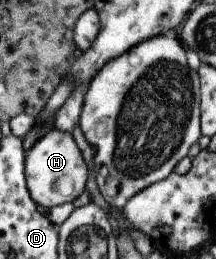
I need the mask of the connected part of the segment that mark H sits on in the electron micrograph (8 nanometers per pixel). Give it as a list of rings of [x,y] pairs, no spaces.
[[[53,128],[40,136],[30,146],[30,150],[23,153],[25,186],[30,199],[41,211],[46,212],[63,203],[72,203],[85,190],[88,170],[71,134],[58,132]]]

